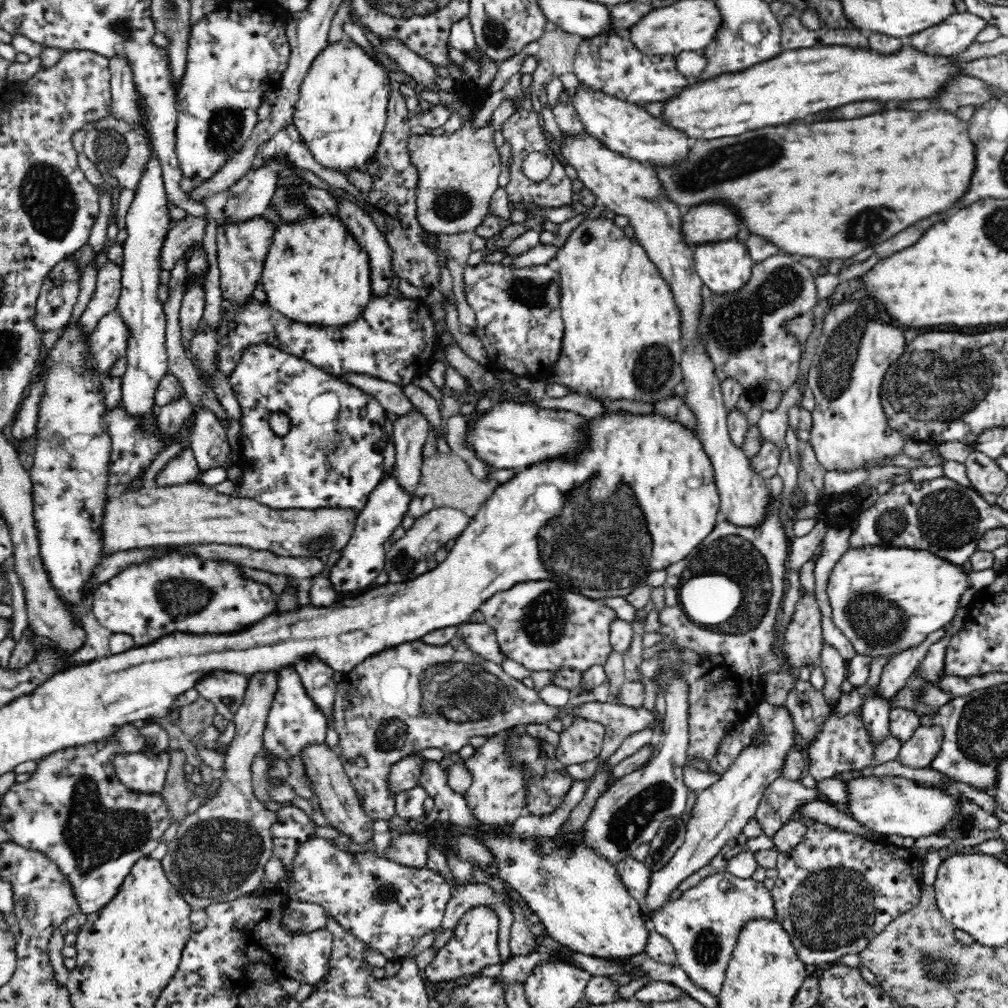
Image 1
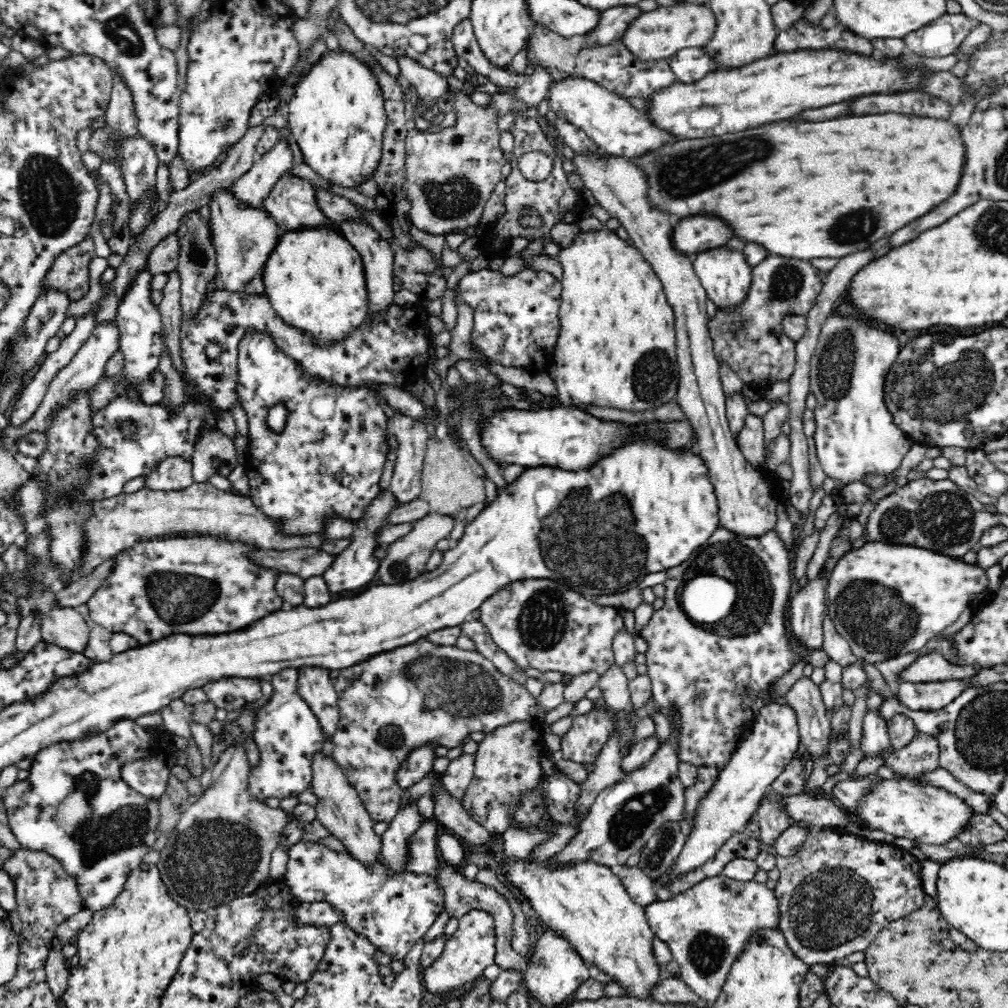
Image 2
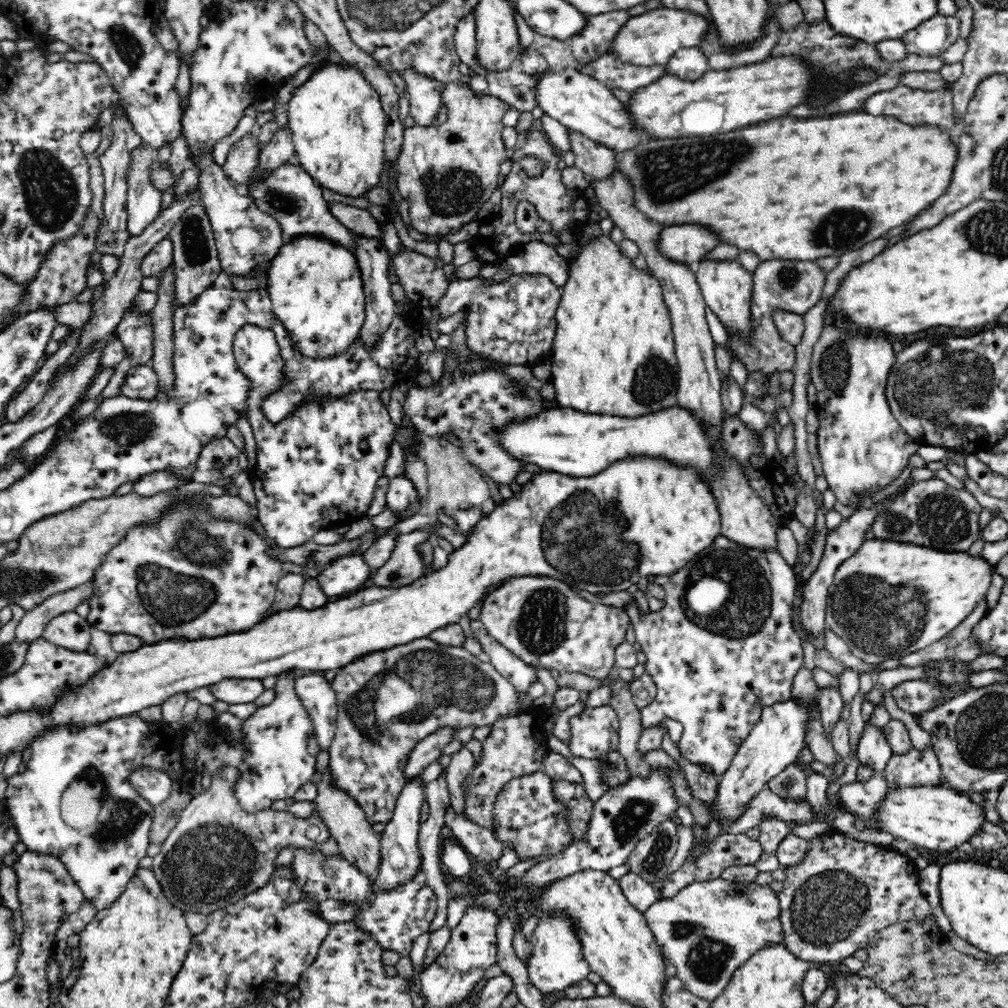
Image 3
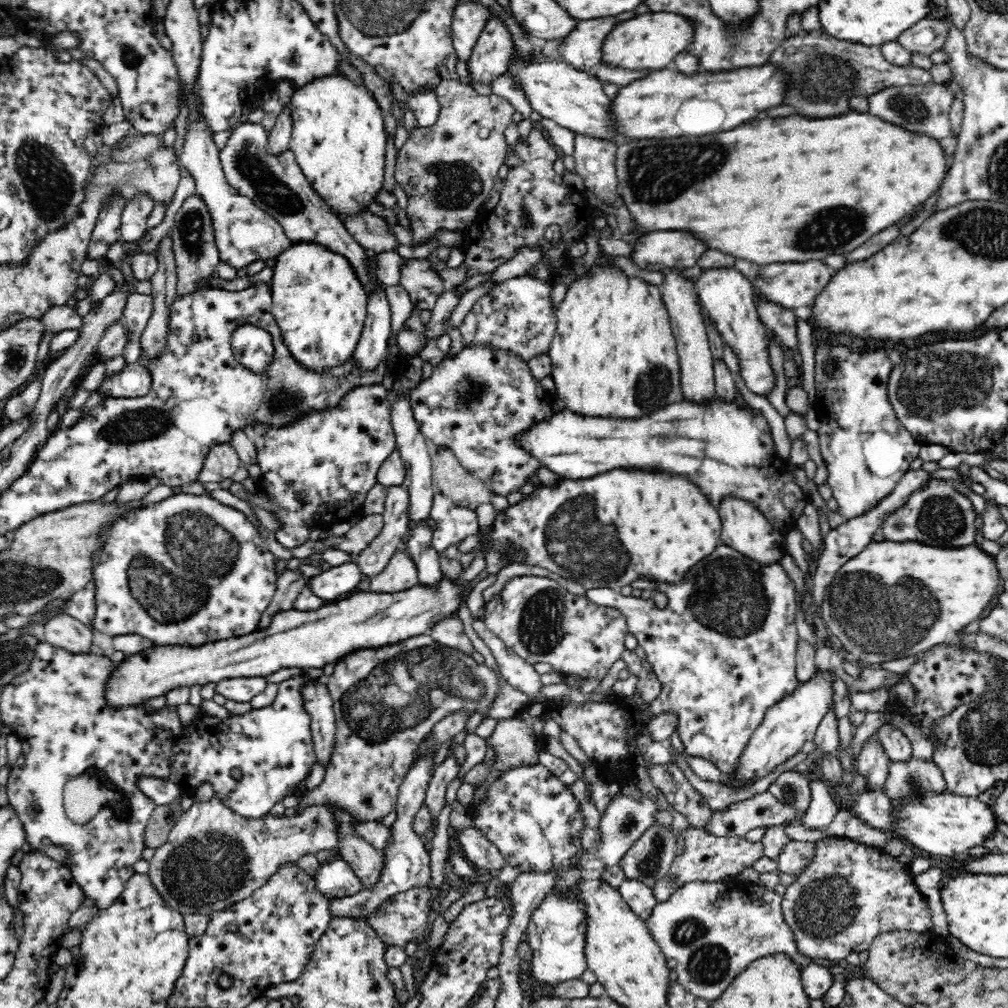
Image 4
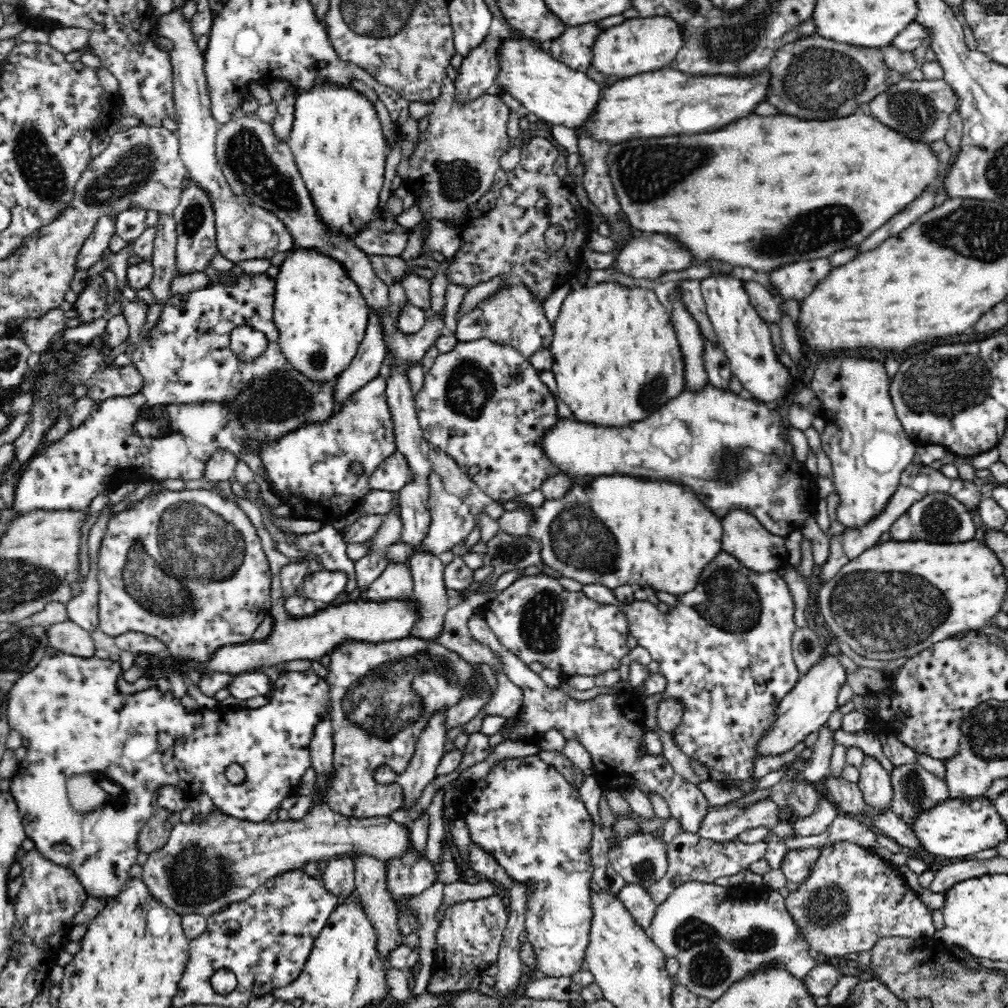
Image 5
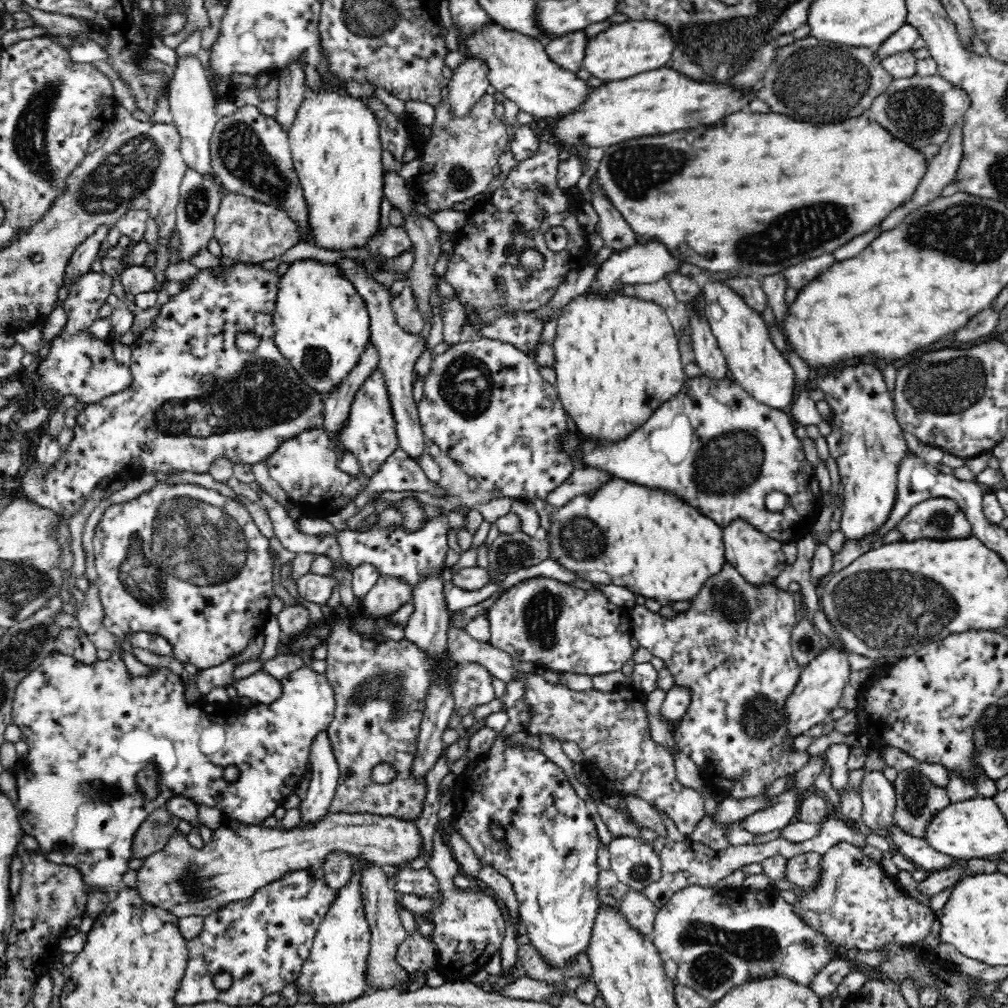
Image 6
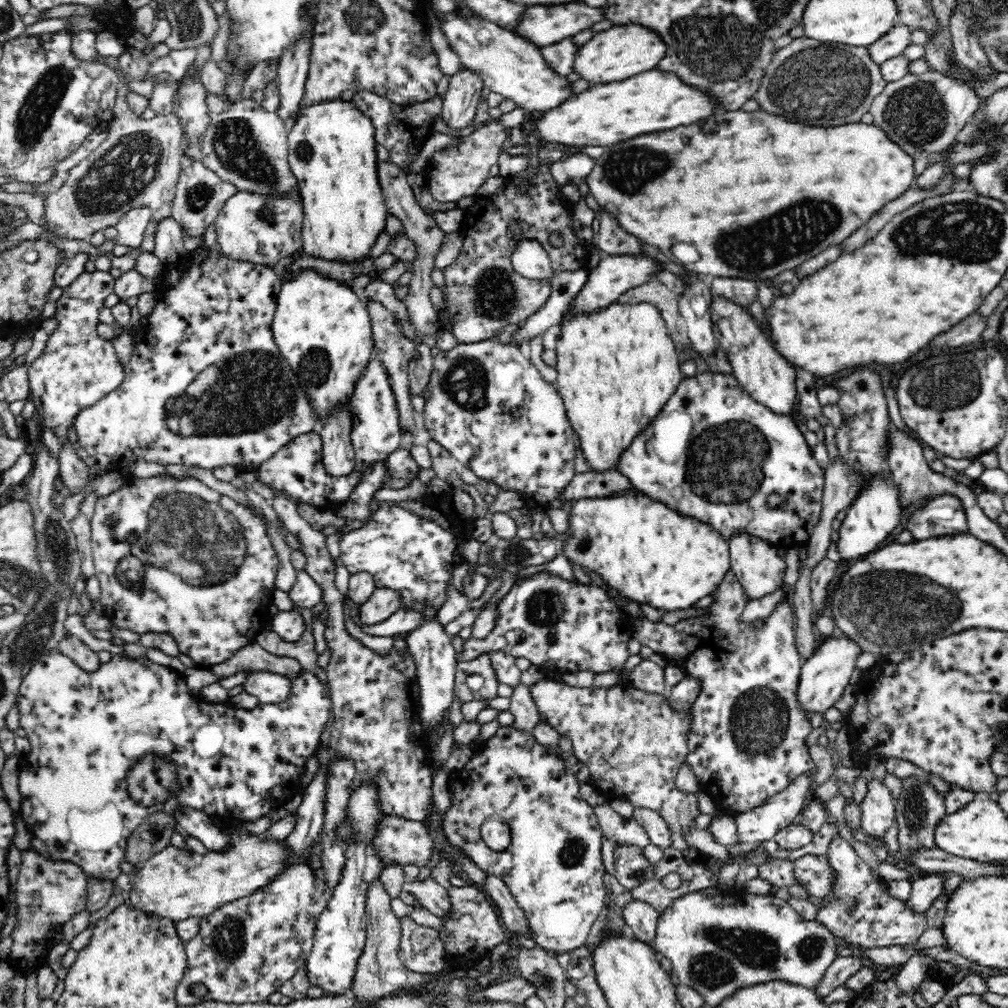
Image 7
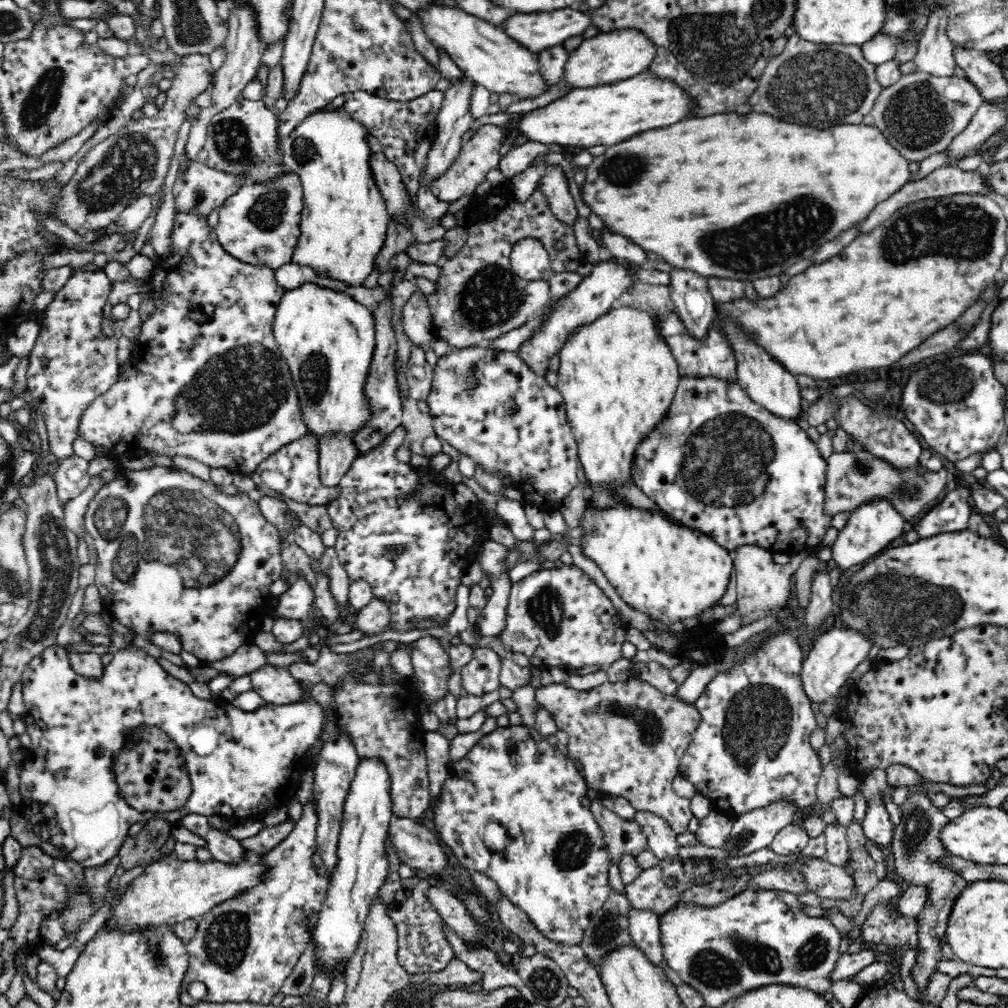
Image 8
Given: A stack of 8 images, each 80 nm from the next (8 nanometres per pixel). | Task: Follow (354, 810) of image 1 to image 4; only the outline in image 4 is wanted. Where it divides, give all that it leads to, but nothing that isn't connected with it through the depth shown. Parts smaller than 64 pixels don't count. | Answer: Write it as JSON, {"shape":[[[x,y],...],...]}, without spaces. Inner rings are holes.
{"shape":[[[332,809],[339,822],[339,837],[341,848],[338,857],[344,859],[353,868],[356,877],[360,879],[362,889],[370,889],[377,885],[383,869],[384,853],[370,845],[370,843],[356,837],[356,833],[352,831],[352,824],[359,822],[358,819],[348,815],[342,809]]]}

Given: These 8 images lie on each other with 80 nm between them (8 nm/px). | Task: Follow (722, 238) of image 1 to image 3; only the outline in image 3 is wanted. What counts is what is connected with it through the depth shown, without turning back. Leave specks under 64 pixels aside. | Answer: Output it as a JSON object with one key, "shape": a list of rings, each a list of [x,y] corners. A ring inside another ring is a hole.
{"shape":[[[670,226],[660,232],[658,251],[670,261],[694,268],[718,244],[719,239],[704,226]]]}

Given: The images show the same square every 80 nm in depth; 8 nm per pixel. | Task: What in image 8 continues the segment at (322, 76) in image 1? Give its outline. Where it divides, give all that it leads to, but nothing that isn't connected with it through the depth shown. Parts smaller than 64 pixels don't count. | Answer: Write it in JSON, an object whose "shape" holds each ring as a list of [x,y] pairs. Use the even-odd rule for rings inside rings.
{"shape":[[[320,109],[314,114],[305,118],[293,131],[287,139],[282,142],[283,165],[286,171],[292,171],[298,176],[300,184],[303,186],[303,210],[301,215],[301,234],[298,245],[295,248],[292,260],[294,263],[302,265],[309,272],[310,276],[319,276],[330,278],[332,280],[339,280],[350,287],[362,287],[364,281],[374,269],[374,262],[377,254],[385,246],[387,238],[387,227],[392,220],[392,216],[388,213],[385,206],[385,200],[378,191],[378,188],[373,180],[371,168],[369,166],[370,147],[366,143],[366,127],[364,125],[350,119],[344,113],[344,116],[337,111],[328,111],[327,109]]]}

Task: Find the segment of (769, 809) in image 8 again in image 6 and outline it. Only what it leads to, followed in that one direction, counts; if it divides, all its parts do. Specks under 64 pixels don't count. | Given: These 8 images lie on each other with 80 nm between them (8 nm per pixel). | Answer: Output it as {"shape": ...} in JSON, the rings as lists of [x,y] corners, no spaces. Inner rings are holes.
{"shape":[[[811,757],[809,763],[793,776],[786,790],[770,800],[770,806],[756,810],[739,820],[742,829],[756,836],[789,826],[794,822],[803,796],[813,789],[813,783],[820,772],[822,772],[822,761]]]}

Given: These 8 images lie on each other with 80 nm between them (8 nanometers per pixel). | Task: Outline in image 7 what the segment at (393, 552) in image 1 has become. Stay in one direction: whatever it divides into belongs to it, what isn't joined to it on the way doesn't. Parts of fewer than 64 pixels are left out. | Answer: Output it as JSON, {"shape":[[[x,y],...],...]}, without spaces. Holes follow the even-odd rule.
{"shape":[[[374,589],[372,596],[359,606],[359,619],[362,625],[370,626],[384,622],[400,606],[400,597],[394,589]]]}

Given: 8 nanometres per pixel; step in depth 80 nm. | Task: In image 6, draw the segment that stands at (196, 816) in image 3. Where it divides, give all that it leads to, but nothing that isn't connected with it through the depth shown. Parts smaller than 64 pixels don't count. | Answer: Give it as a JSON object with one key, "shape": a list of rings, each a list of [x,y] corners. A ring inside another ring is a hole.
{"shape":[[[326,813],[320,822],[311,827],[294,827],[282,831],[278,827],[264,828],[262,825],[247,825],[233,820],[213,829],[213,837],[202,849],[192,847],[186,835],[176,831],[159,851],[153,852],[142,860],[142,867],[136,871],[136,891],[142,901],[164,909],[178,918],[185,916],[208,916],[220,910],[229,902],[250,898],[258,889],[278,880],[291,870],[313,869],[322,865],[328,854],[346,852],[349,855],[365,858],[374,865],[384,868],[398,864],[408,864],[419,857],[423,850],[423,838],[415,821],[398,817],[381,817],[370,813]]]}

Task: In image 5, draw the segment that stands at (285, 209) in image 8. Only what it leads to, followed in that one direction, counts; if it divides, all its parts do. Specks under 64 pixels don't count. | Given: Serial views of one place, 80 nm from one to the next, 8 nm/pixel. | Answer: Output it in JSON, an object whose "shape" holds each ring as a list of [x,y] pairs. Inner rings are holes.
{"shape":[[[179,11],[157,17],[157,34],[173,40],[173,48],[168,52],[173,66],[172,97],[174,97],[174,118],[179,136],[179,157],[186,166],[188,178],[200,184],[200,188],[210,193],[214,203],[215,238],[217,248],[224,258],[232,262],[254,258],[271,258],[277,252],[286,252],[295,246],[294,237],[284,222],[270,211],[252,203],[246,195],[236,195],[225,181],[215,156],[217,120],[211,111],[211,98],[204,70],[204,57],[198,50],[190,31],[190,23],[185,22]]]}

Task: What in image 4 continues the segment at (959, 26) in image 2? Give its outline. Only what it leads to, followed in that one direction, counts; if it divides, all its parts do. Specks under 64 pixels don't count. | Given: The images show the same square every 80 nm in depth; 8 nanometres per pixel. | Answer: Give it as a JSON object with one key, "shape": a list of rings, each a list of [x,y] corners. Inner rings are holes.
{"shape":[[[942,19],[918,20],[912,28],[907,28],[898,36],[897,40],[904,49],[910,52],[932,54],[940,50],[940,44],[944,44],[948,34],[948,25]]]}

